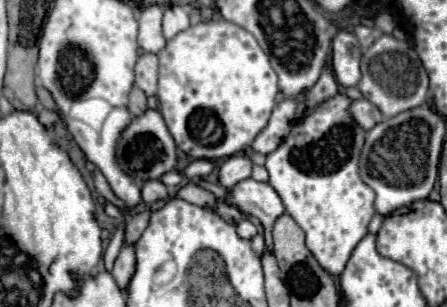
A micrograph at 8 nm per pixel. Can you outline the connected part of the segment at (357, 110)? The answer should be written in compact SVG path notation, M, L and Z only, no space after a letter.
M360 98L360 100L354 100L354 104L350 106L350 114L354 116L354 120L366 128L366 130L372 130L378 122L384 120L382 112L372 104L368 102L366 98Z

